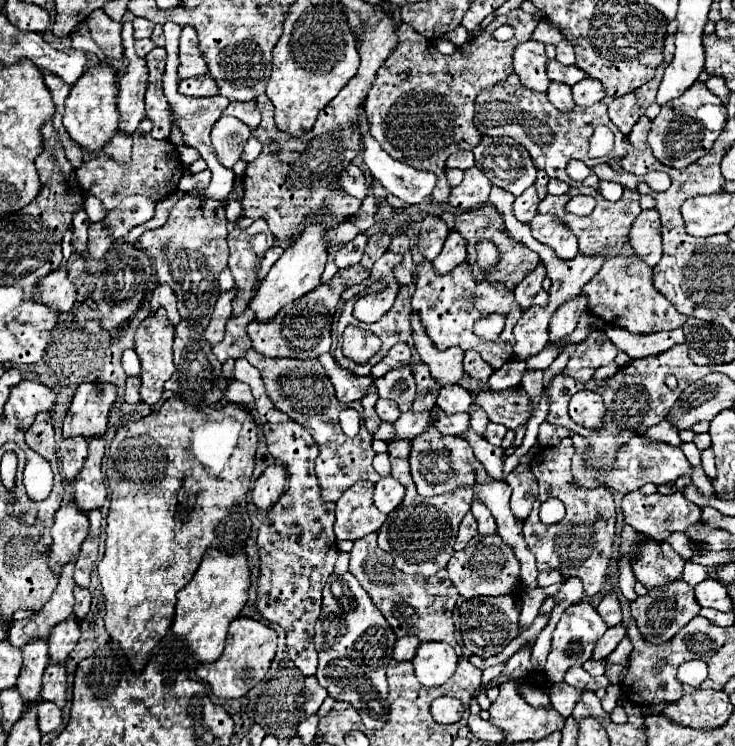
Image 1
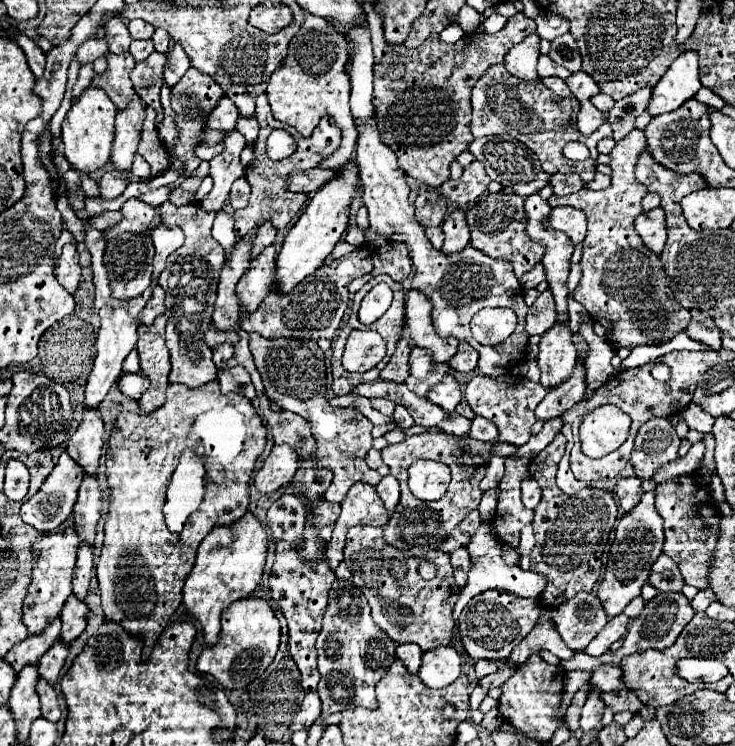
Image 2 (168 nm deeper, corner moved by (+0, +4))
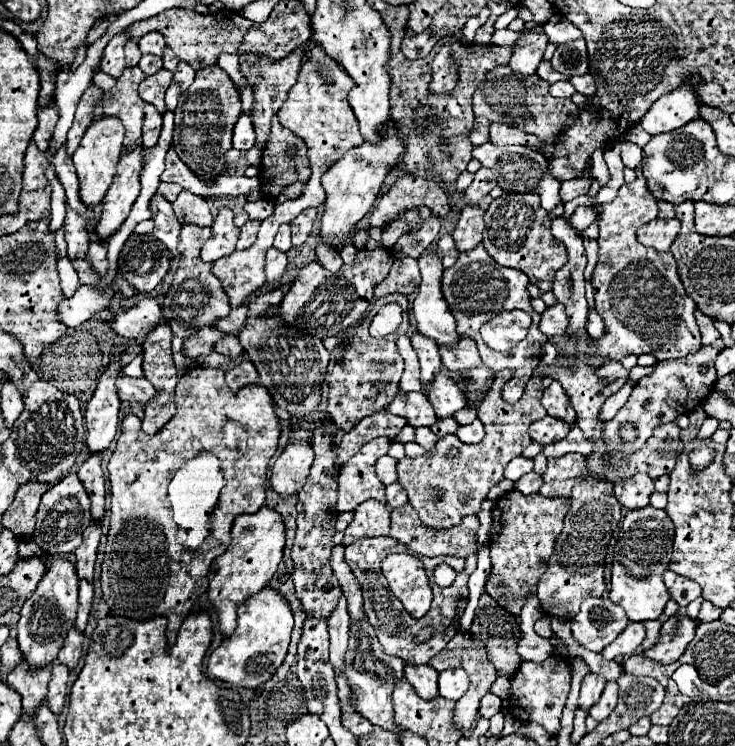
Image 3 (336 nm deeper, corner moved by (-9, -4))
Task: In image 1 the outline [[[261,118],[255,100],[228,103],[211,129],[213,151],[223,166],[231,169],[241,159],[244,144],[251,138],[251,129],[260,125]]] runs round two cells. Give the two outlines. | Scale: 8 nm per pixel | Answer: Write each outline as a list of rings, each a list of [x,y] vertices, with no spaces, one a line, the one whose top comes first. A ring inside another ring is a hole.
[[[255,100],[249,102],[232,101],[232,104],[228,103],[226,109],[223,110],[223,115],[238,118],[251,129],[257,128],[262,118]]]
[[[222,115],[212,125],[211,141],[213,151],[226,168],[241,159],[244,144],[251,138],[251,128],[236,117]]]

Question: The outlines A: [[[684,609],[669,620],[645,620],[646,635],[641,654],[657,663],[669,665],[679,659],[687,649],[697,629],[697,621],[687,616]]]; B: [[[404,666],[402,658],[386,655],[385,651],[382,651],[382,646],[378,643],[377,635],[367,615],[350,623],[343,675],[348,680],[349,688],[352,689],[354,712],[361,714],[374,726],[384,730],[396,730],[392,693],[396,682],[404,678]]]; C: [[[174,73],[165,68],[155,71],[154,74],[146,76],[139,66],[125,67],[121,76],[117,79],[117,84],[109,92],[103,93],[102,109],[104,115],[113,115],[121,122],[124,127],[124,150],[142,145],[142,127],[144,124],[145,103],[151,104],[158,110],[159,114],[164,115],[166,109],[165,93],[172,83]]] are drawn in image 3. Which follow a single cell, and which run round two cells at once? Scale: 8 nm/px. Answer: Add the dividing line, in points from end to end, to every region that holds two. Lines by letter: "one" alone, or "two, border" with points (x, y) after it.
A: two, border (662, 622), (656, 641), (649, 647), (641, 650)
B: one
C: two, border (146, 76), (138, 84), (137, 89), (138, 94), (146, 102)

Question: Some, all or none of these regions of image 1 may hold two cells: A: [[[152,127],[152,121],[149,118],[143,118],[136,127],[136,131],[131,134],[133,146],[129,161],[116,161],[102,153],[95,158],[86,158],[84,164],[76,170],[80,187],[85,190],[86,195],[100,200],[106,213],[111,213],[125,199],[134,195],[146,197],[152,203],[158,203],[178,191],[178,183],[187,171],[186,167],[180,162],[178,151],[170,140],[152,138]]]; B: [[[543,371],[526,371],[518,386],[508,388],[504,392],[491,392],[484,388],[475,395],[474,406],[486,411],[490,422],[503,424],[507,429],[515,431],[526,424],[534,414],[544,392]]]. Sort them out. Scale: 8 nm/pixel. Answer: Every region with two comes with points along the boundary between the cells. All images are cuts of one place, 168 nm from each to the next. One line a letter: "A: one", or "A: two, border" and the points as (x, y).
A: one
B: two, border (518, 385), (529, 399), (528, 405), (531, 414)

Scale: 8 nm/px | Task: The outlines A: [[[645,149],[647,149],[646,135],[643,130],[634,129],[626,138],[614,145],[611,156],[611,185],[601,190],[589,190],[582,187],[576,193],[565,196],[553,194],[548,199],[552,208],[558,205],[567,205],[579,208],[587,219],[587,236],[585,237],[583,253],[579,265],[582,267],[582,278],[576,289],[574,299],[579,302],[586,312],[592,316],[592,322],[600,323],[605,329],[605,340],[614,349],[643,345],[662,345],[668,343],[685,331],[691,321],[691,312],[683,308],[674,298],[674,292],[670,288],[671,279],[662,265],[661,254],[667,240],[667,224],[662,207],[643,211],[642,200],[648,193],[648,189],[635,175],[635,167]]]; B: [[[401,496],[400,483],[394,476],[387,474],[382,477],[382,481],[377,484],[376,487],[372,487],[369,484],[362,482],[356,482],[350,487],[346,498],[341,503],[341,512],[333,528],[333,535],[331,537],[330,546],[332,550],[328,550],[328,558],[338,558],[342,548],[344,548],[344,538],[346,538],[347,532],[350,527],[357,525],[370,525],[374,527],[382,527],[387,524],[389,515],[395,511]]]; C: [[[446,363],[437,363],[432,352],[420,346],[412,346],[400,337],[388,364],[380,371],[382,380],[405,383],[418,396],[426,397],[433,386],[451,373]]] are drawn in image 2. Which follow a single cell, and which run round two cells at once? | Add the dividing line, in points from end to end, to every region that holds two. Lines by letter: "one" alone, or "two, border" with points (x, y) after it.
A: two, border (643, 213), (633, 221), (633, 228), (641, 241), (651, 251), (658, 254)
B: two, border (375, 487), (377, 495), (390, 513)
C: two, border (411, 347), (408, 354), (408, 375), (405, 383)

